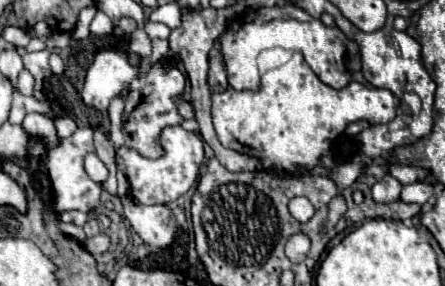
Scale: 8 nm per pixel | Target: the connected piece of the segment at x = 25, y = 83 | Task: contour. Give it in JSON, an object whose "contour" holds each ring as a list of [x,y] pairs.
{"contour":[[[24,70],[18,78],[18,90],[24,94],[24,96],[30,96],[30,90],[32,90],[32,84],[34,84],[34,78],[28,70]]]}

